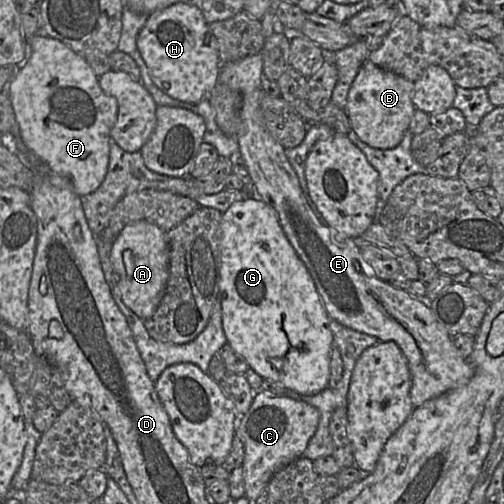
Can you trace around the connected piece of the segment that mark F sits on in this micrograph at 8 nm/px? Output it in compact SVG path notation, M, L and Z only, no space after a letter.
M41 28L29 40L32 55L27 64L9 84L9 95L19 126L21 140L46 169L69 178L73 191L79 196L95 191L103 182L109 165L111 129L116 123L118 102L99 85L99 77L81 54L58 39L50 37Z

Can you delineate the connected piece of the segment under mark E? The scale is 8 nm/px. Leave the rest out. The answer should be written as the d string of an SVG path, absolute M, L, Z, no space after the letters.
M262 53L239 61L223 63L219 82L242 94L240 110L242 129L237 137L240 155L245 161L258 197L275 210L286 237L308 269L329 317L348 328L374 336L379 341L393 341L400 347L407 358L411 373L410 399L414 408L467 383L474 375L474 366L457 352L453 338L435 318L430 308L431 302L429 300L422 302L411 296L407 290L395 288L388 281L376 277L361 256L358 239L346 238L339 241L336 239L336 231L319 222L303 194L298 176L286 156L285 148L271 136L265 126L260 105L263 65Z

